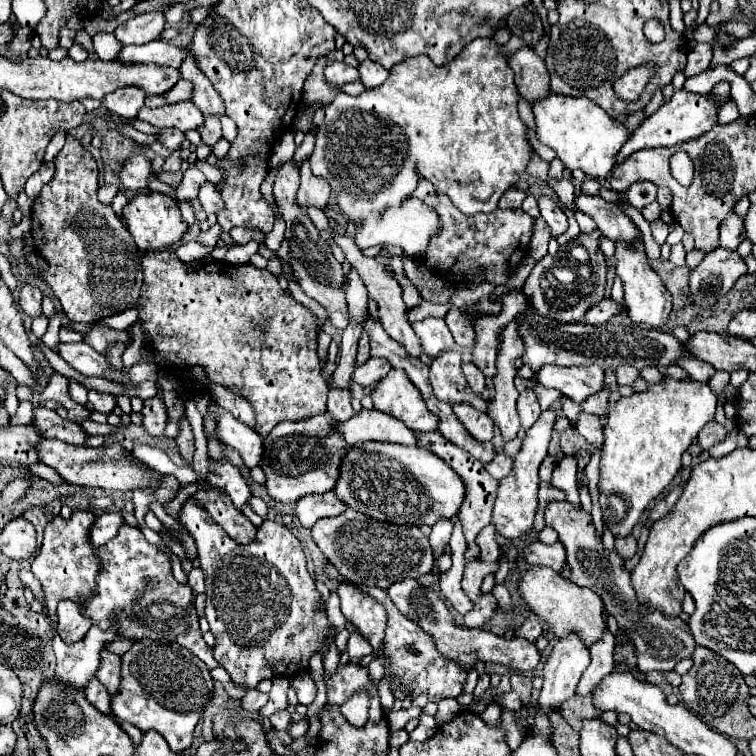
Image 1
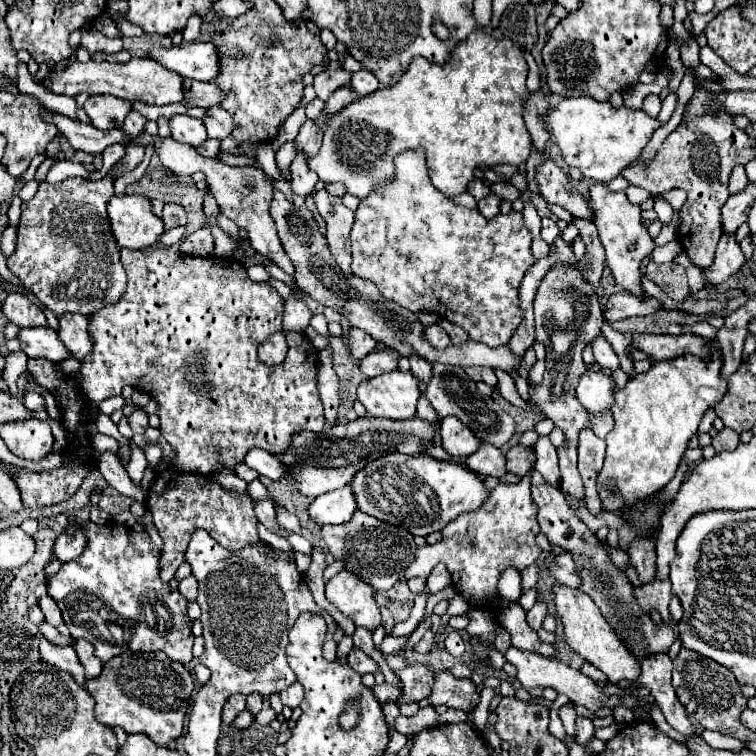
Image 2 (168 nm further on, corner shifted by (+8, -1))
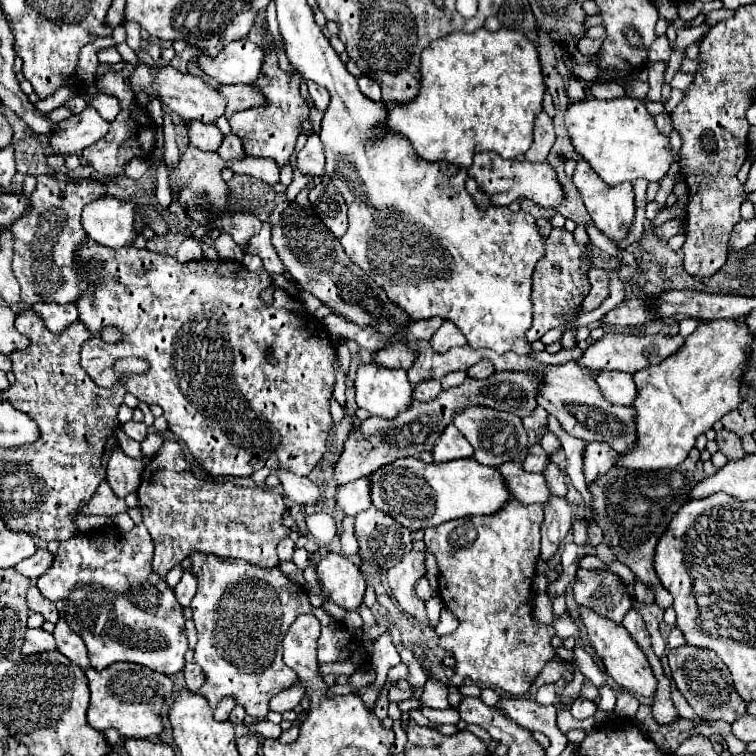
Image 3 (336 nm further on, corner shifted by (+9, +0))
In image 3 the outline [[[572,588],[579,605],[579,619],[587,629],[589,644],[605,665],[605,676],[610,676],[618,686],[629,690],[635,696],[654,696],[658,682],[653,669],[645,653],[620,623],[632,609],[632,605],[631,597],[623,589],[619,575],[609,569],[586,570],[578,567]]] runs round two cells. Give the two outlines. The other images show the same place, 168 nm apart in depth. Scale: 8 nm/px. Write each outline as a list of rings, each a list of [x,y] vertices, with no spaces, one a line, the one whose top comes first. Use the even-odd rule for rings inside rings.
[[[578,567],[572,588],[578,605],[606,616],[612,622],[622,622],[632,609],[631,597],[623,589],[619,575],[609,569]]]
[[[579,605],[578,609],[579,619],[587,629],[589,644],[605,665],[605,676],[610,676],[618,686],[629,690],[635,696],[654,696],[658,689],[658,682],[655,679],[653,669],[651,669],[645,653],[641,651],[627,629],[621,623],[612,622],[606,616],[600,616],[597,612],[585,606]]]

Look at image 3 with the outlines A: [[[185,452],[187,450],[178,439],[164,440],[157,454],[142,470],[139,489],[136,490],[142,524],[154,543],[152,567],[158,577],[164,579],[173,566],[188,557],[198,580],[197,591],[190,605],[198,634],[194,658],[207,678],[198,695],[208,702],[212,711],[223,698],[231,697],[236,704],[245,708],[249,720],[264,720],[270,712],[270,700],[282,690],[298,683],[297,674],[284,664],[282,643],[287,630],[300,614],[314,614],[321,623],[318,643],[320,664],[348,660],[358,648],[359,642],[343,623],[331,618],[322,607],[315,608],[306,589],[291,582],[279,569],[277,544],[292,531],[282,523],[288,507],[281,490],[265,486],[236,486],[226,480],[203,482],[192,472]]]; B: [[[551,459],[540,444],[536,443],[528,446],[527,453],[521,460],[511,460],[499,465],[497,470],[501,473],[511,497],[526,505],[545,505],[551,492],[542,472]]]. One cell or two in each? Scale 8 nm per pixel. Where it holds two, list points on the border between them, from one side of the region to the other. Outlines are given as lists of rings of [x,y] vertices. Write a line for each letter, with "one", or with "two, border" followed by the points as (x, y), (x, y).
A: two, border (188, 557), (194, 550), (199, 550), (220, 557), (240, 558), (261, 567), (277, 567)
B: two, border (521, 460), (521, 467), (526, 471), (541, 473)

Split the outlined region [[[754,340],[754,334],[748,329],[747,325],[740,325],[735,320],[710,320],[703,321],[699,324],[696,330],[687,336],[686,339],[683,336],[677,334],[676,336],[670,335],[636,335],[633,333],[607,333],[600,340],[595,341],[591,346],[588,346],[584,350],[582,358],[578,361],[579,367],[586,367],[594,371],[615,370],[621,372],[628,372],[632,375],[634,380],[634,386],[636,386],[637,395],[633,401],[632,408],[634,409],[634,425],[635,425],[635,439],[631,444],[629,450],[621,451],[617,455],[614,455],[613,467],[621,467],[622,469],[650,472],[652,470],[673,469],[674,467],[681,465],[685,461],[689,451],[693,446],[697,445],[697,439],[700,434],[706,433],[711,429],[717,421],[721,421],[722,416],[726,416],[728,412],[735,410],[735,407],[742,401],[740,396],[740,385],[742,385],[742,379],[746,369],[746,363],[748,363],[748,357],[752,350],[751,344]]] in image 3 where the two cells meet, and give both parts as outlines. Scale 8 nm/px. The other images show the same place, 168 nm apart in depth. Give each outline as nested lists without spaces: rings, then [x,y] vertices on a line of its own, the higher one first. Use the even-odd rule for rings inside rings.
[[[710,320],[703,321],[699,324],[696,330],[687,336],[686,342],[681,345],[681,348],[661,361],[660,364],[654,364],[648,368],[644,368],[641,371],[635,372],[632,375],[634,380],[634,386],[636,386],[637,395],[633,401],[632,408],[634,409],[634,425],[635,425],[635,439],[631,444],[629,450],[621,451],[617,455],[614,455],[613,467],[621,467],[622,469],[650,472],[652,470],[673,469],[674,467],[681,465],[685,461],[689,451],[693,446],[697,445],[697,439],[700,434],[706,433],[711,429],[717,421],[721,421],[722,416],[726,416],[728,412],[735,410],[735,407],[742,401],[740,396],[740,385],[742,385],[742,379],[746,369],[746,363],[748,363],[748,357],[752,350],[751,344],[754,340],[754,334],[748,329],[747,325],[740,325],[735,320]]]
[[[607,333],[600,340],[595,341],[584,350],[582,358],[578,361],[579,367],[586,367],[594,371],[615,370],[635,374],[654,364],[660,364],[665,358],[675,354],[681,345],[686,342],[683,336],[670,335],[636,335],[633,333]]]

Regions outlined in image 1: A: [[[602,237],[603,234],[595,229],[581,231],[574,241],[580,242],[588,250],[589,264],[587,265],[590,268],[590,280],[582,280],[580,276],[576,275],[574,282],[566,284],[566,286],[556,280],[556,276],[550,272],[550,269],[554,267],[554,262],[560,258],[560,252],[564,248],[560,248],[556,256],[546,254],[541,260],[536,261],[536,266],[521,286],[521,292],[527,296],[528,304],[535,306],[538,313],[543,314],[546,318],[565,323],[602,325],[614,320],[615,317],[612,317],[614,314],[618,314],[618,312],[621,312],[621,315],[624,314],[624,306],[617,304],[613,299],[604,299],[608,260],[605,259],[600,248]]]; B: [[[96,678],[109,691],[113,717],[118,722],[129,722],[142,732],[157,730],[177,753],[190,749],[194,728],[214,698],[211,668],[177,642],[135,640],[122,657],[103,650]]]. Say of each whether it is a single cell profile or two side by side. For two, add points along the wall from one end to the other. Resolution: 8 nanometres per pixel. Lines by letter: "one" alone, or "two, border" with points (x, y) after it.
A: two, border (603, 299), (591, 306), (583, 314), (583, 322)
B: two, border (121, 657), (119, 689), (117, 694), (111, 697)

